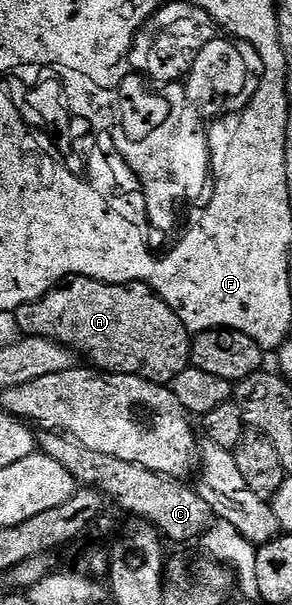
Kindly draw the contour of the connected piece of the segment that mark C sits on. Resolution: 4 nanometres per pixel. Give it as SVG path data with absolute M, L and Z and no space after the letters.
M55 430L39 433L38 448L43 455L54 458L58 466L66 466L77 485L97 488L111 499L113 496L130 515L136 516L132 518L151 524L165 541L172 543L173 540L176 544L184 544L187 540L199 541L214 523L210 506L206 506L195 487L183 479L163 476L154 470L146 470L146 466L122 462L122 458L102 454L99 450L90 450L90 446L82 446L82 442L74 437Z

